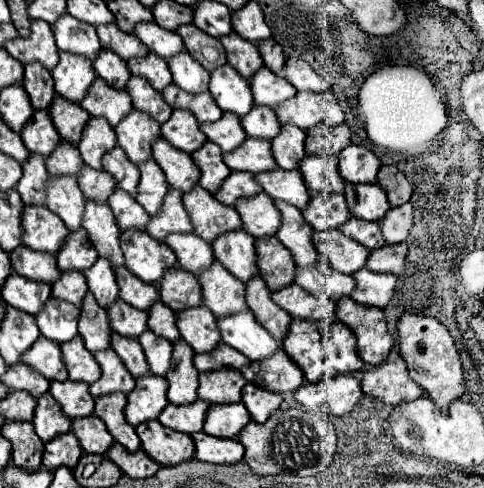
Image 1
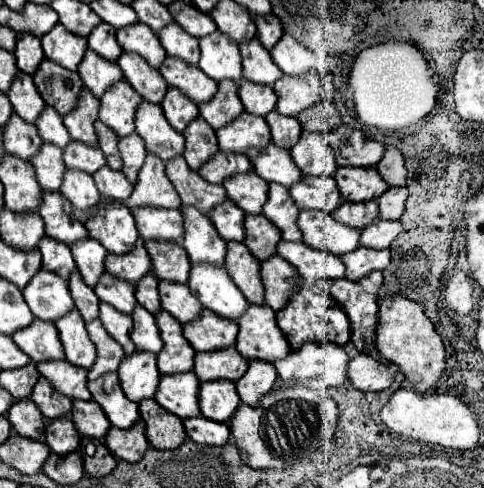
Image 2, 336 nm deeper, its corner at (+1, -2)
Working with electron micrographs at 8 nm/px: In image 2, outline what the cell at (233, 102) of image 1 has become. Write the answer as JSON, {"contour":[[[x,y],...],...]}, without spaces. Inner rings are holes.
{"contour":[[[222,32],[208,34],[206,38],[200,38],[200,62],[198,66],[216,82],[220,80],[242,80],[242,60],[240,50],[234,40],[230,40]]]}

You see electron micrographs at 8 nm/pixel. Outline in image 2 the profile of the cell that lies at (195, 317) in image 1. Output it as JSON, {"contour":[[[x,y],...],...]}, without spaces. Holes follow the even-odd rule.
{"contour":[[[160,282],[160,302],[162,308],[168,310],[180,324],[192,322],[200,316],[202,304],[198,298],[190,292],[186,284],[176,284],[176,282]]]}

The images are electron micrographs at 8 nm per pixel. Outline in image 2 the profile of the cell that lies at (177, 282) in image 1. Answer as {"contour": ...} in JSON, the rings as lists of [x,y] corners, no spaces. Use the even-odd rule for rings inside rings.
{"contour":[[[146,240],[146,250],[152,258],[154,274],[160,280],[170,280],[180,284],[188,282],[192,264],[186,250],[180,244],[162,242],[162,240]]]}

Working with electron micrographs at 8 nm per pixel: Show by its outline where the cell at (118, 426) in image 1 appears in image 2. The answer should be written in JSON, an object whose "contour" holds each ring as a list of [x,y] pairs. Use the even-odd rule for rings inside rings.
{"contour":[[[106,372],[100,378],[88,382],[88,390],[92,392],[92,398],[102,406],[108,420],[116,428],[126,430],[134,426],[136,420],[140,418],[138,404],[126,398],[126,394],[120,388],[116,372]]]}

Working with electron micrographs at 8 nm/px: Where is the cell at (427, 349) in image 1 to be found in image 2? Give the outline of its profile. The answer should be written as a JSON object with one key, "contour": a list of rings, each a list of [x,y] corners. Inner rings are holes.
{"contour":[[[392,294],[386,296],[378,302],[378,326],[376,326],[376,348],[382,354],[382,358],[386,358],[388,362],[396,364],[398,370],[412,382],[416,392],[426,392],[430,390],[436,380],[442,376],[444,372],[444,344],[440,340],[440,336],[436,334],[432,322],[426,318],[424,310],[400,296],[400,294]]]}

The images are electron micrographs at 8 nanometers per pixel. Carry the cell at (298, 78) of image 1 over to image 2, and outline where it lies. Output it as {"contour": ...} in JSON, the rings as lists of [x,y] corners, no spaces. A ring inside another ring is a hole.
{"contour":[[[284,34],[278,44],[270,50],[274,62],[282,68],[284,74],[290,76],[302,76],[306,74],[310,68],[316,66],[316,58],[314,54],[302,46],[296,38],[292,38],[290,34]]]}

